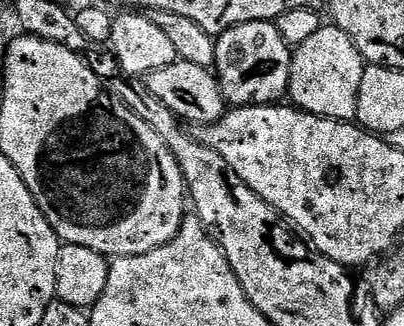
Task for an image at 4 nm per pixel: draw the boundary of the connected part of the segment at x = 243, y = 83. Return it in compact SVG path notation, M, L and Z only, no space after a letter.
M272 20L243 22L216 37L213 68L221 85L221 95L230 105L275 104L288 93L293 48L277 26Z

